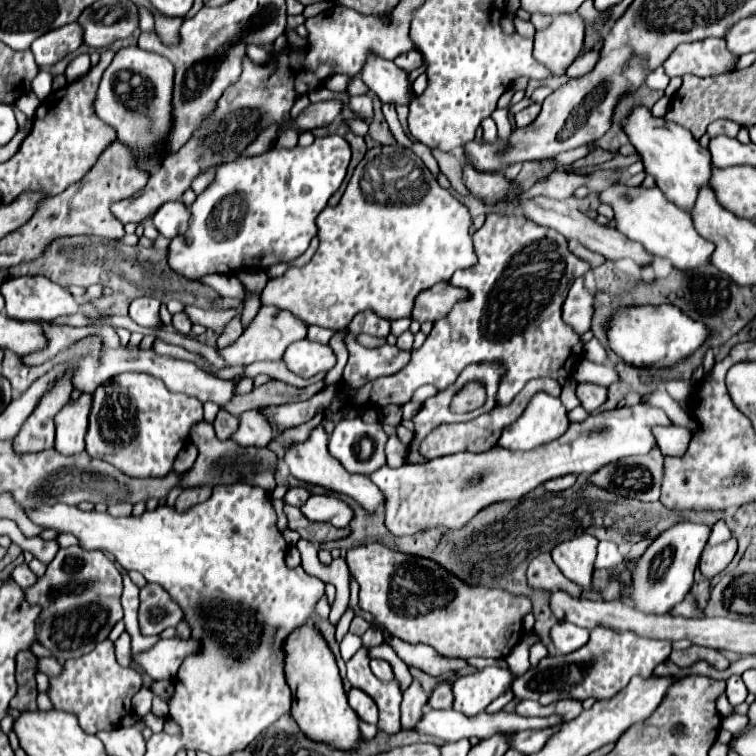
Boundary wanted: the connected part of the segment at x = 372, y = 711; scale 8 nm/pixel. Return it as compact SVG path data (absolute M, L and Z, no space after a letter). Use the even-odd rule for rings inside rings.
M351 689L349 691L349 705L355 709L355 713L359 715L361 721L377 725L379 711L377 711L375 701L367 693L363 693L361 689Z

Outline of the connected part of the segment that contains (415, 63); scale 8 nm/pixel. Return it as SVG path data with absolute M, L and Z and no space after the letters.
M413 49L413 51L405 53L405 55L399 55L399 57L395 59L395 65L397 65L397 67L401 67L403 71L411 73L413 69L419 69L419 67L423 65L423 59L421 59L421 55Z

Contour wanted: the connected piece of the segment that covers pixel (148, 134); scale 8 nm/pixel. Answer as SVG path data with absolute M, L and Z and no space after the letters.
M129 45L125 49L119 49L111 65L105 69L97 97L95 97L97 117L103 123L107 123L111 129L115 129L117 133L115 141L121 143L131 153L133 165L147 173L157 171L163 165L165 157L171 155L167 147L167 137L173 127L173 81L175 81L175 67L167 57L151 53L151 51L143 51L137 45Z

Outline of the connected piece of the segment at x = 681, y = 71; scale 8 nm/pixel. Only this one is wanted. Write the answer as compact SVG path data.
M703 39L679 45L663 63L663 67L669 77L683 77L687 73L707 77L731 71L735 59L737 57L725 47L725 39Z

